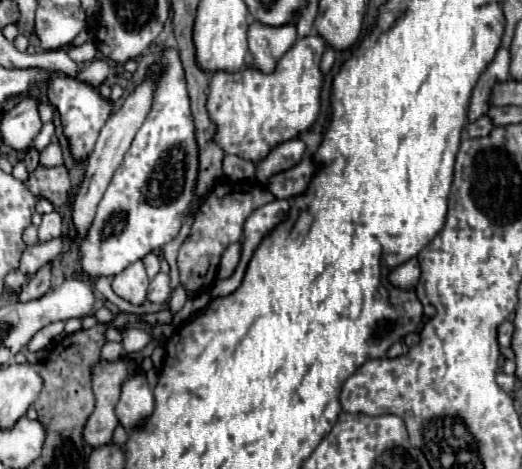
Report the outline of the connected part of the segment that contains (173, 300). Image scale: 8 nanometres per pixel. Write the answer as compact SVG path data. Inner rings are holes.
M178 287L178 289L172 293L172 297L170 297L170 313L176 315L176 313L184 307L186 299L188 299L188 293L186 293L182 287Z

